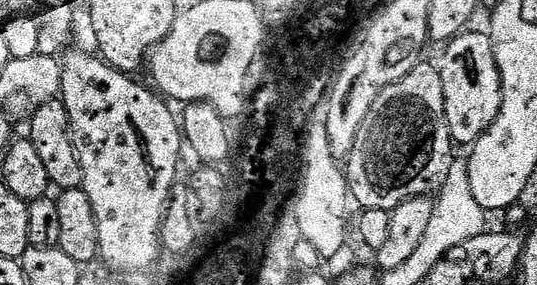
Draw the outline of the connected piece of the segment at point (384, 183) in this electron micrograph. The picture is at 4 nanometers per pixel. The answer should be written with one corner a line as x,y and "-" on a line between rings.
428,60
421,61
408,75
390,84
374,100
354,148
346,160
346,177
351,197
364,210
396,210
411,198
435,195
446,184
454,161
454,143
446,124
442,76

